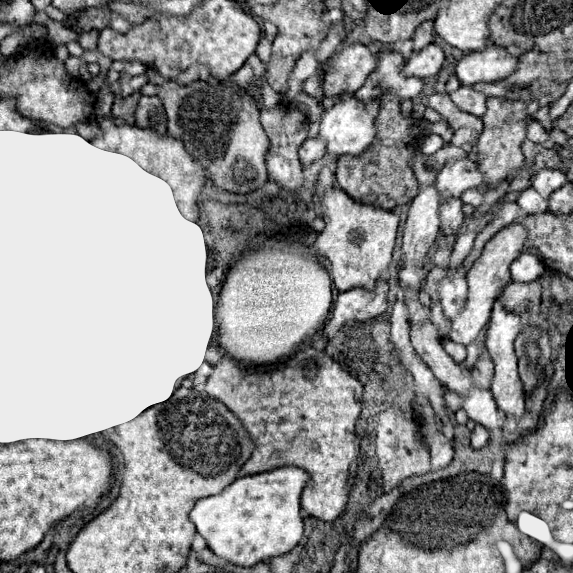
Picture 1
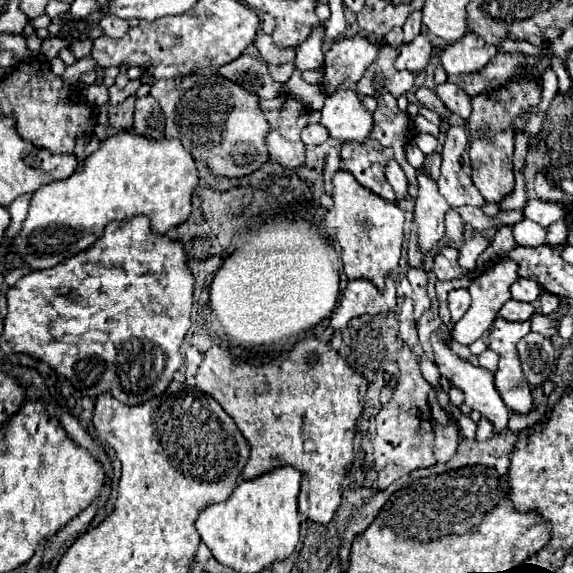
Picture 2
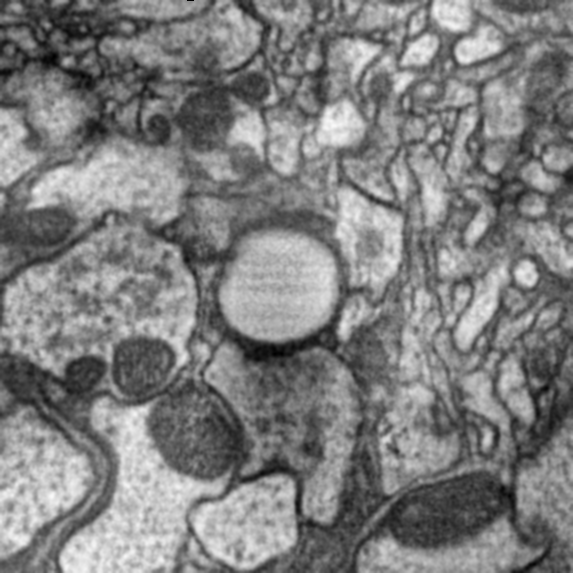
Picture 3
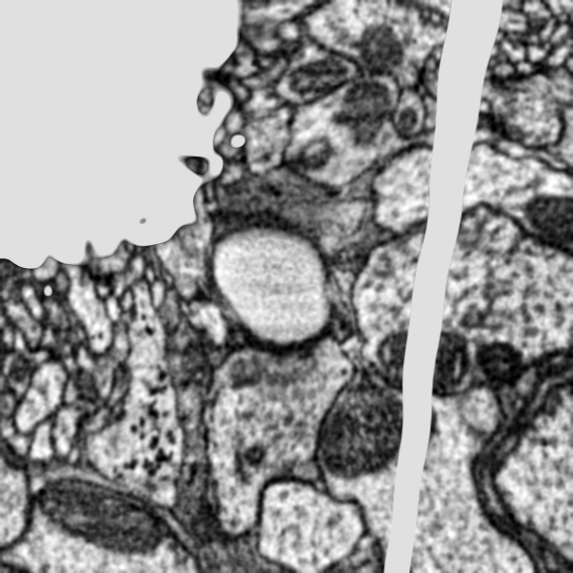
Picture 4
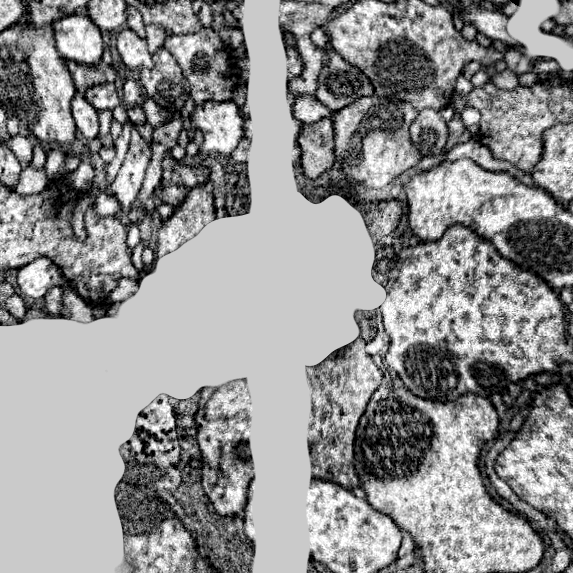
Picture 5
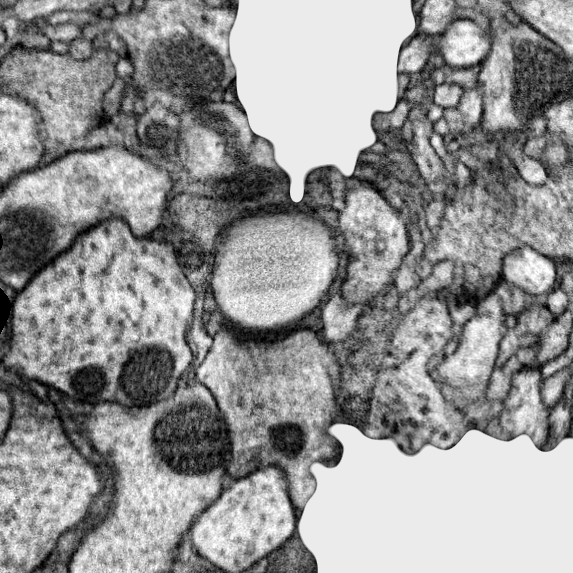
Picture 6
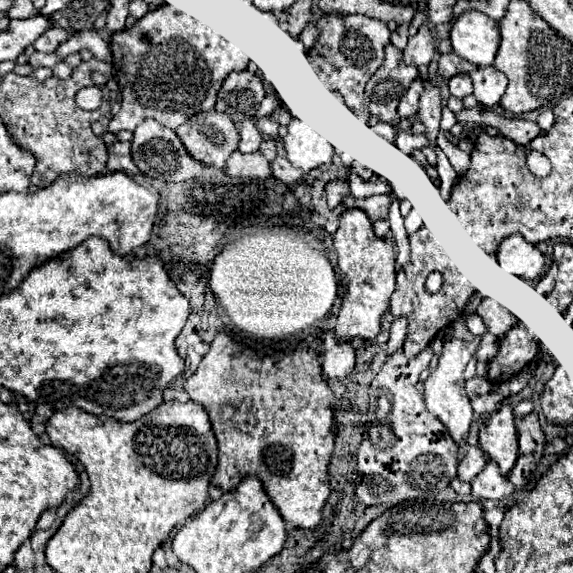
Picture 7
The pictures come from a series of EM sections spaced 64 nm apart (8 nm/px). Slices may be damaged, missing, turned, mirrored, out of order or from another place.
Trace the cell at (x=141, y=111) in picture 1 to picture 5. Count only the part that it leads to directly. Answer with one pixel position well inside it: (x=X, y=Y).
(x=427, y=133)

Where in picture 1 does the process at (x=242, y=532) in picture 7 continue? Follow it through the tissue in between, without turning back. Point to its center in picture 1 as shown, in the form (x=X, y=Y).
(x=257, y=517)

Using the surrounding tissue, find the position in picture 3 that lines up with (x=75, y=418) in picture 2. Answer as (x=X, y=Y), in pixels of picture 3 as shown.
(x=72, y=418)

